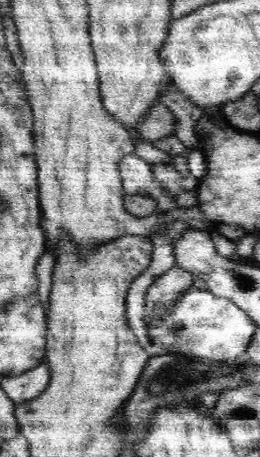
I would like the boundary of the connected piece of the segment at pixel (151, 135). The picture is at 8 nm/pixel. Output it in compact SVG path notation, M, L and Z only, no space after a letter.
M161 103L153 105L145 118L137 124L136 130L144 139L155 143L157 140L174 134L175 119L170 110Z

